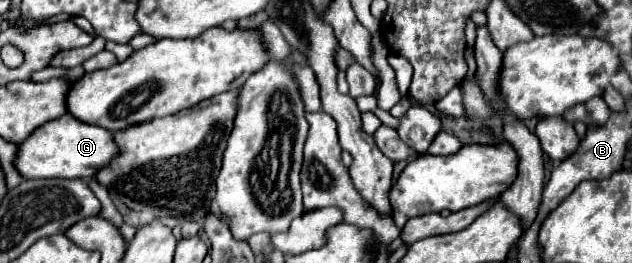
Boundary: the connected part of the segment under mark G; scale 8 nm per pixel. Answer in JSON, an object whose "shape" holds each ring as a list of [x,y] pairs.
{"shape":[[[62,115],[60,119],[48,121],[38,127],[26,141],[18,145],[16,169],[26,179],[48,179],[48,177],[62,177],[62,179],[90,179],[96,177],[98,169],[106,167],[114,157],[118,157],[120,147],[114,141],[114,133],[78,121],[74,115]]]}

